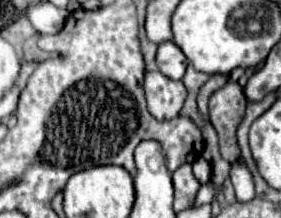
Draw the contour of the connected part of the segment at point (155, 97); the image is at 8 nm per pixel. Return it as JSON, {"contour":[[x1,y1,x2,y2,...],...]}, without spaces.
{"contour":[[161,71,145,73,143,89,147,95,147,107,151,115,159,121,177,117,187,99,187,89,183,81,173,81]]}

